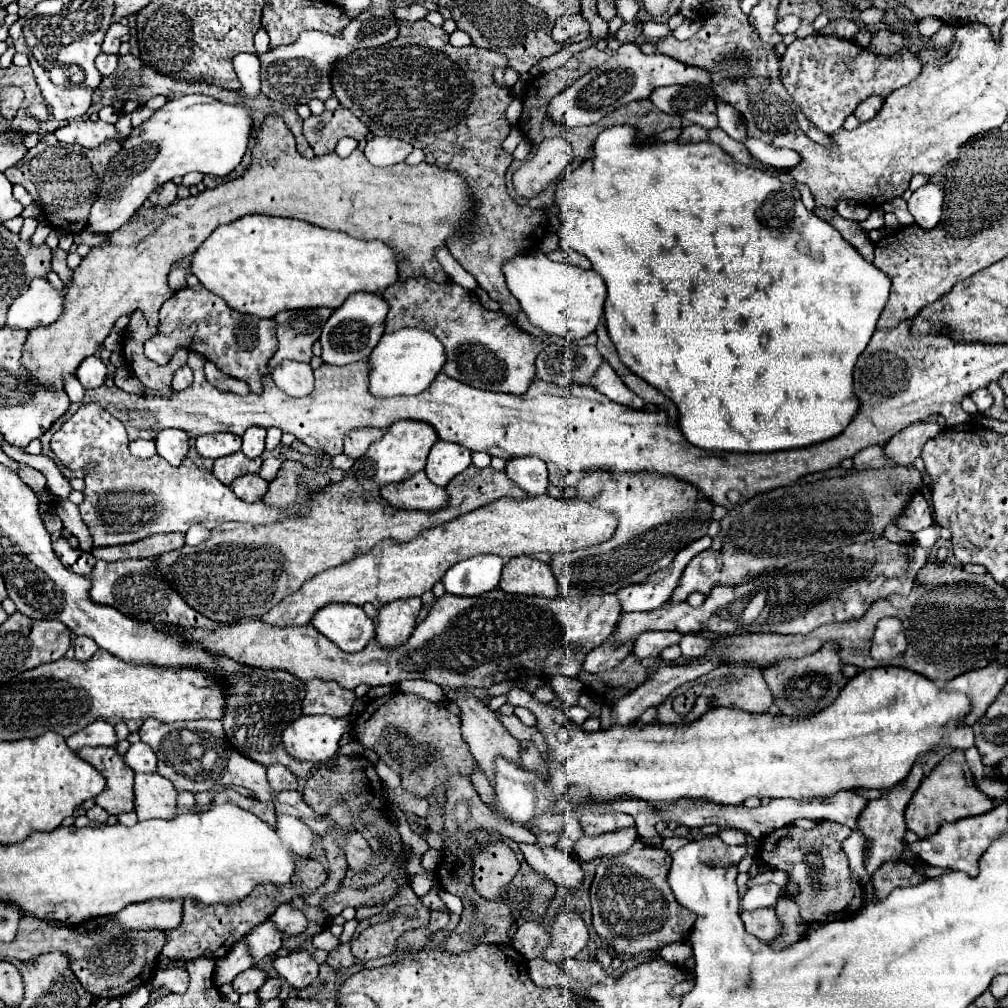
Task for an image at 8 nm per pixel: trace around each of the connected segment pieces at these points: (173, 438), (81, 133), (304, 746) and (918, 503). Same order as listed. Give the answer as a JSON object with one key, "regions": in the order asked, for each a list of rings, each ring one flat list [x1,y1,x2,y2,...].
{"regions":[[[162,429,156,435,156,449,168,463,180,465,180,461,188,455,188,433,180,429]],[[82,119,82,121,72,121,64,127,58,127,54,131,56,139,62,143,76,143,82,147,98,147,108,139,116,139,116,141,124,141,124,137,118,135,116,127,104,121,90,121,90,119]],[[302,715,284,731,284,747,300,761,328,761,336,755,340,737,346,731,350,731,348,717]],[[916,491,908,501,908,505,904,507,904,513,900,513,900,517,896,517,894,523,908,533,918,533,924,527,930,527,934,519,926,497,920,491]]]}

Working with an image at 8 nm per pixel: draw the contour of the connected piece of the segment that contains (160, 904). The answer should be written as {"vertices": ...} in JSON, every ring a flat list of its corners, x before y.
{"vertices":[[146,901,132,903,114,915,122,929,142,931,142,929,174,929,182,921,180,901]]}

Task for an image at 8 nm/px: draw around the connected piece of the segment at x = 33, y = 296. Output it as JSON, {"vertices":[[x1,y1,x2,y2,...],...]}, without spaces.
{"vertices":[[34,279,26,293,14,299,6,315,6,327,32,331,54,323,62,313,64,293,56,291,46,279]]}

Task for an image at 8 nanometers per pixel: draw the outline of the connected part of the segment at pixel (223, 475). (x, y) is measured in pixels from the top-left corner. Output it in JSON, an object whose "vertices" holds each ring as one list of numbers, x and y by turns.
{"vertices":[[236,451,232,455,226,455,226,457,220,457,214,461,214,477,224,483,224,485,230,485,236,477,240,475,248,475,248,473,258,473,260,467,262,467,262,457,256,457,256,459,250,459,246,457,242,451]]}

